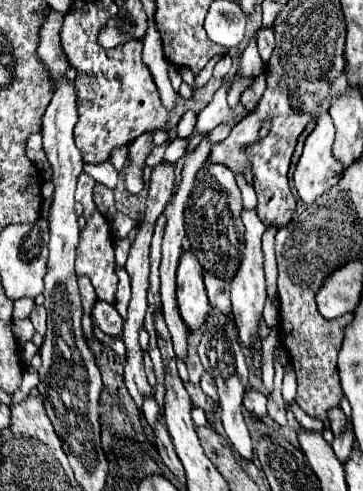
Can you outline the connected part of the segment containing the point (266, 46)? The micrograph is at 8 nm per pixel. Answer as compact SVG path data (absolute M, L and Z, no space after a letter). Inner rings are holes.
M261 27L261 29L257 31L257 45L259 45L261 59L267 63L271 51L273 51L273 47L275 47L275 39L273 39L273 29L271 29L271 27Z

